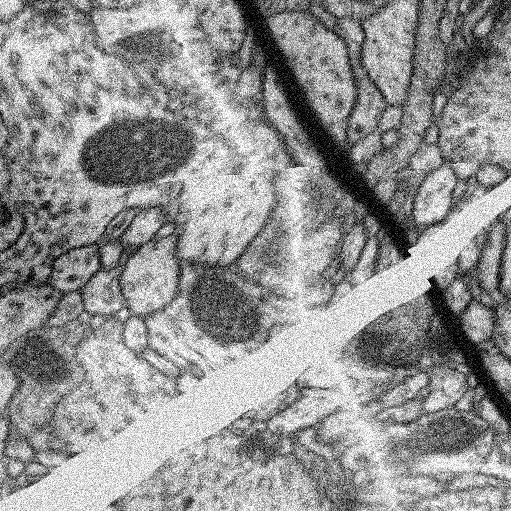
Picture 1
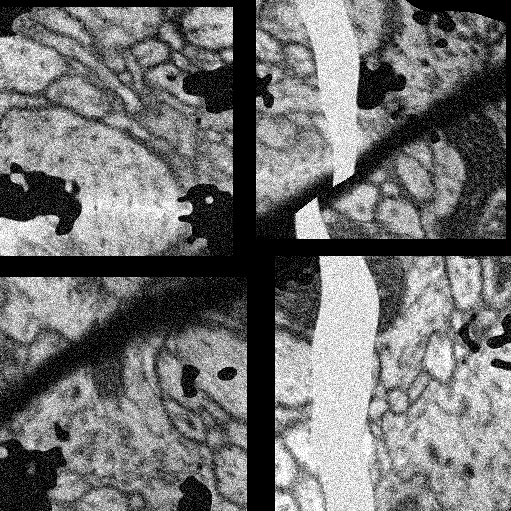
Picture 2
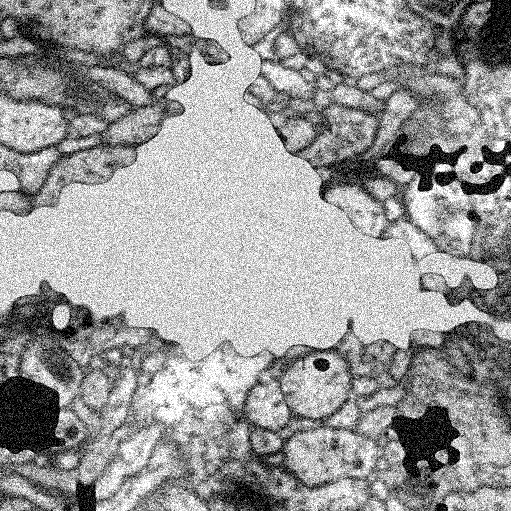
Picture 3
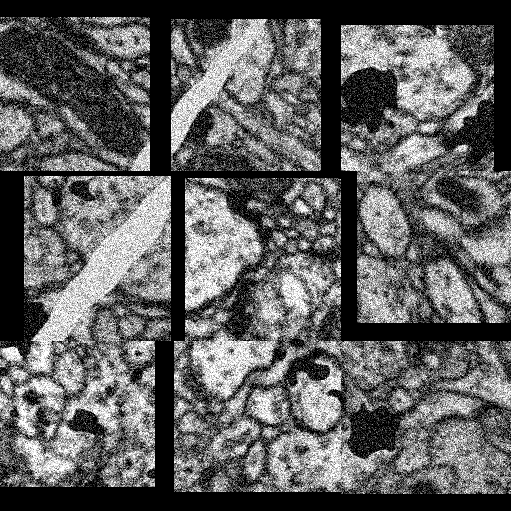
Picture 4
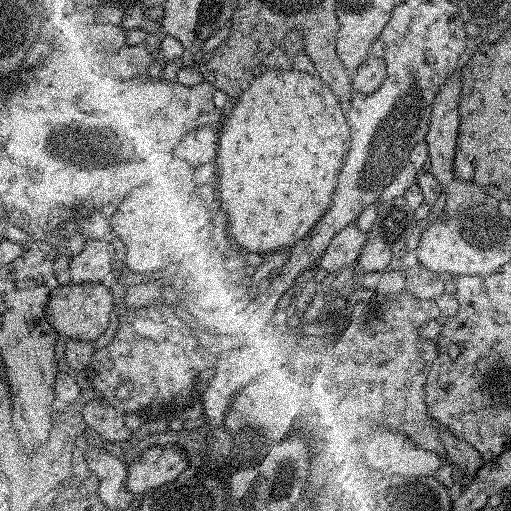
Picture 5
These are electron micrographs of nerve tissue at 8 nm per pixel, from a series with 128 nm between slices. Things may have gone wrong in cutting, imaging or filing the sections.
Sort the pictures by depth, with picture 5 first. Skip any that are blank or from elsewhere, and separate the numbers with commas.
5, 4, 3, 2, 1

